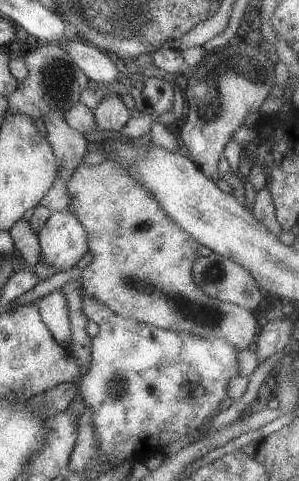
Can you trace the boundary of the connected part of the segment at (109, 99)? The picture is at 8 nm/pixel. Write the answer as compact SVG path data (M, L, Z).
M104 92L99 104L93 110L98 129L107 131L107 133L119 133L131 117L130 110L117 93Z

